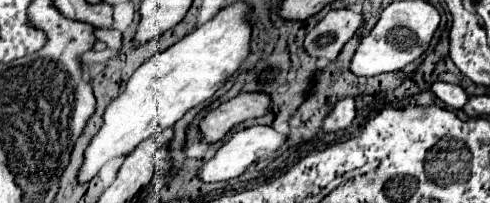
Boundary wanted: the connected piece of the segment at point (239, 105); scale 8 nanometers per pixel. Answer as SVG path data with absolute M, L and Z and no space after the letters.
M258 92L238 94L236 98L220 104L200 120L200 142L212 144L222 140L232 126L262 116L262 112L266 112L266 104L270 104L270 100Z

